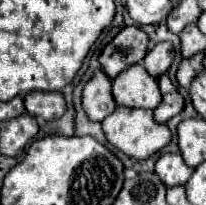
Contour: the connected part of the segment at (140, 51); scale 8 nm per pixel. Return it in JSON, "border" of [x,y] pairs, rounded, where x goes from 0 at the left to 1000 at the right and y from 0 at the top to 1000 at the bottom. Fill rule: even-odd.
{"border":[[[675,122],[607,132],[568,180],[549,180],[539,210],[510,220],[481,298],[490,327],[519,346],[519,366],[549,385],[597,337],[684,307],[714,259],[723,180]]]}

